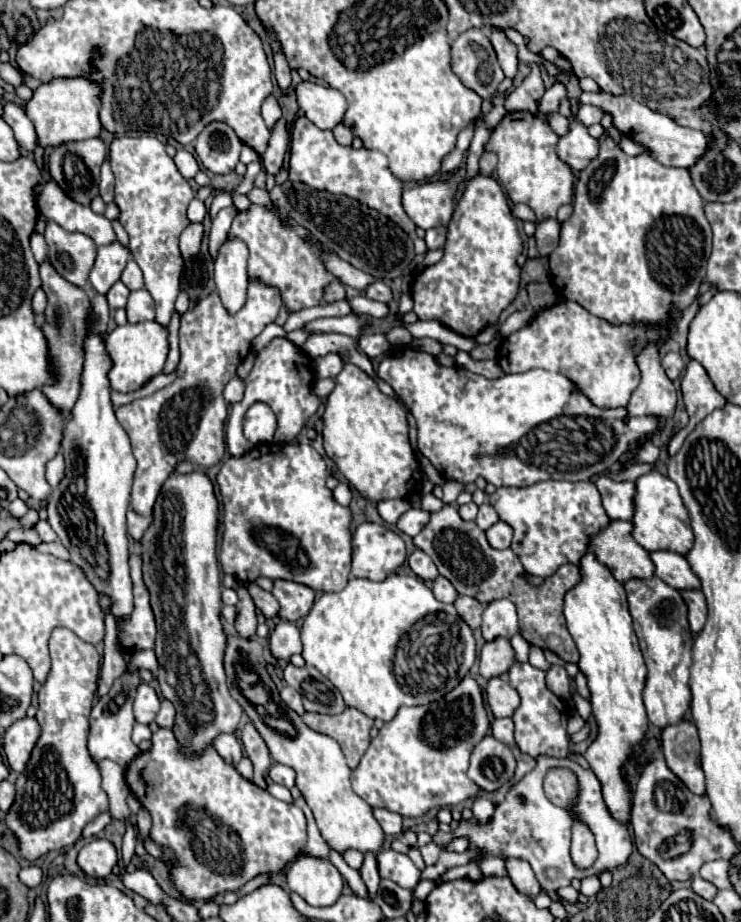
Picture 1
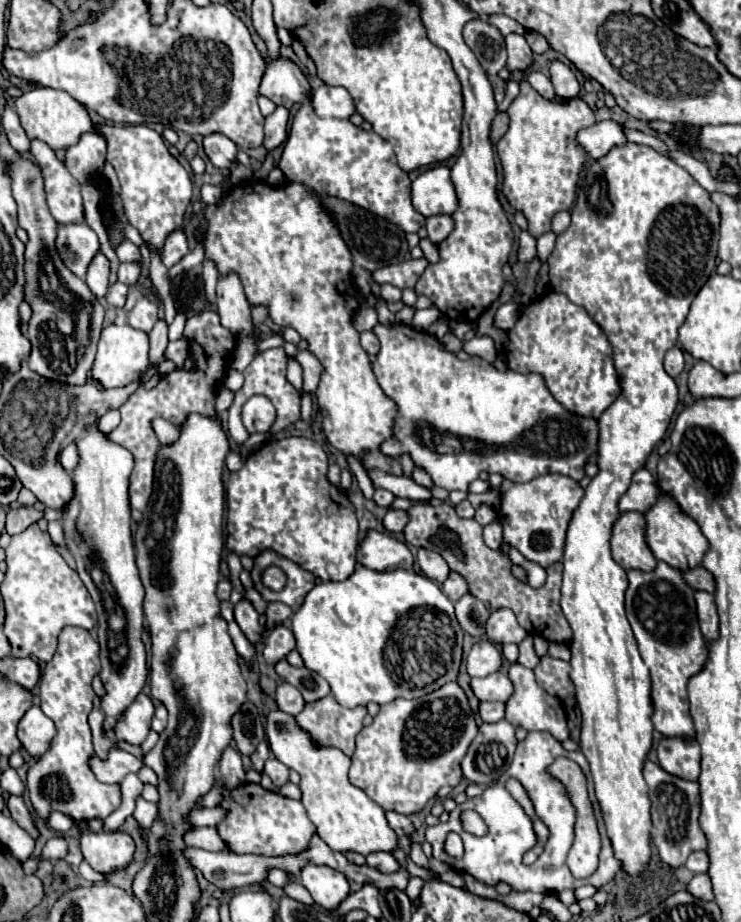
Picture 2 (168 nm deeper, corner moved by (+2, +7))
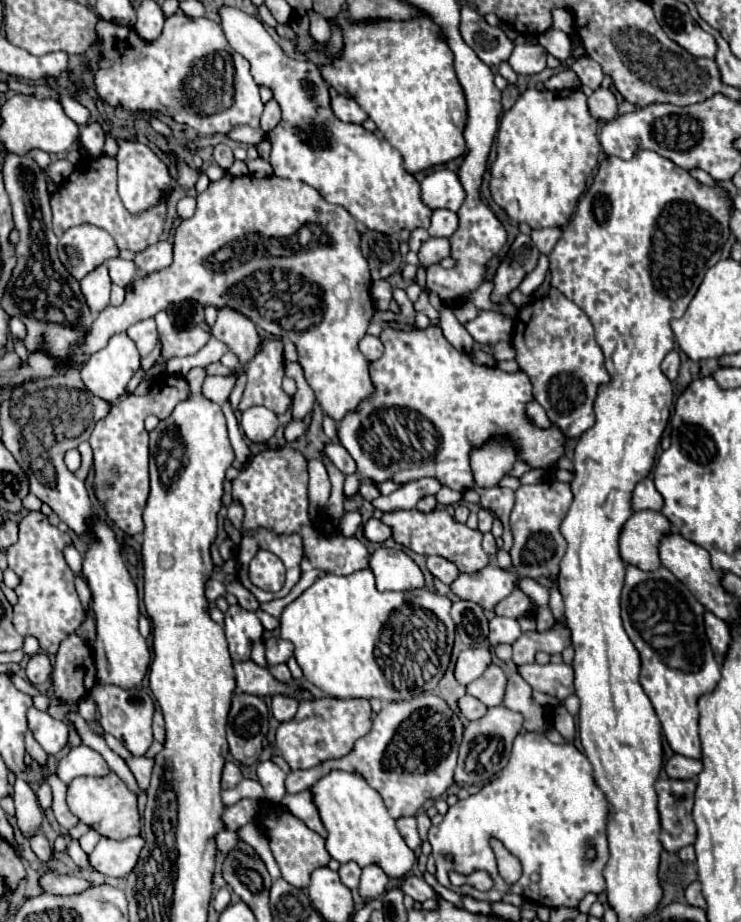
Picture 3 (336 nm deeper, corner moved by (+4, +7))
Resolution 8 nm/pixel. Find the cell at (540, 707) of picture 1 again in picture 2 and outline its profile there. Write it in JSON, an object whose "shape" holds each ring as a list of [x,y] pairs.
{"shape":[[[519,662],[511,664],[509,668],[509,678],[515,686],[513,696],[507,700],[505,704],[505,720],[509,724],[513,724],[515,728],[525,728],[527,732],[535,732],[535,730],[545,730],[549,732],[555,740],[565,742],[569,738],[569,728],[567,728],[567,718],[563,712],[563,704],[561,700],[557,700],[557,704],[553,704],[553,698],[549,698],[549,694],[535,682],[535,674],[531,668],[521,666]]]}

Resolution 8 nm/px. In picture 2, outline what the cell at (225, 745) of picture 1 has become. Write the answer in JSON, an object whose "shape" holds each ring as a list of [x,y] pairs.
{"shape":[[[227,746],[221,754],[219,776],[221,776],[221,782],[225,786],[237,786],[237,784],[245,782],[245,770],[243,770],[241,754],[231,746]]]}

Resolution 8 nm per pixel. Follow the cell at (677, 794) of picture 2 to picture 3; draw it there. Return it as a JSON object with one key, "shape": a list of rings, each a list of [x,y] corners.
{"shape":[[[659,778],[655,784],[659,794],[661,844],[667,852],[677,852],[697,838],[697,828],[691,818],[695,788],[695,780]]]}

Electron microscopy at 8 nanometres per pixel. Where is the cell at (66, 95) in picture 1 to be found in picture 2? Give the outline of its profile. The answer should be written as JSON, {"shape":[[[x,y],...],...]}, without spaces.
{"shape":[[[37,86],[37,88],[33,88],[27,94],[23,94],[23,96],[17,98],[15,110],[17,110],[19,118],[21,118],[21,124],[23,124],[25,132],[27,132],[27,136],[29,138],[39,138],[39,140],[47,142],[53,150],[73,146],[75,142],[79,142],[81,134],[85,134],[85,132],[97,132],[97,134],[101,134],[93,126],[93,120],[89,118],[87,108],[83,104],[79,104],[65,90],[53,90],[53,88]]]}

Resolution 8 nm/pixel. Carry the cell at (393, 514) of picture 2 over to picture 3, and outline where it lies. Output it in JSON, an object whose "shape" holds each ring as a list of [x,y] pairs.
{"shape":[[[369,518],[365,524],[363,524],[363,536],[373,542],[373,544],[381,544],[385,542],[387,538],[391,538],[391,530],[389,526],[385,526],[381,520],[375,520],[375,518]]]}

